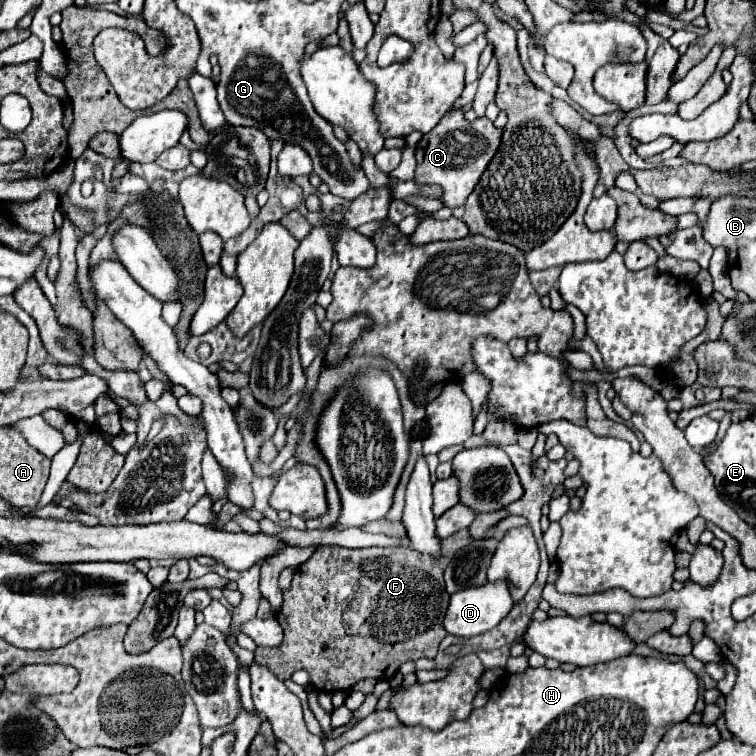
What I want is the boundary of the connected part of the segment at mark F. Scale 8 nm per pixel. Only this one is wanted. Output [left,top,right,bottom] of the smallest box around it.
[255,529,469,693]

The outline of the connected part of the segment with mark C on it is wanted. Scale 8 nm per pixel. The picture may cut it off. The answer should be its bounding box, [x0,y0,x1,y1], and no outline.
[415,109,501,209]

